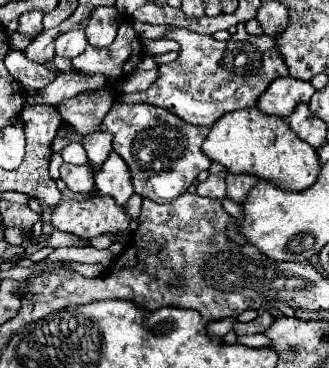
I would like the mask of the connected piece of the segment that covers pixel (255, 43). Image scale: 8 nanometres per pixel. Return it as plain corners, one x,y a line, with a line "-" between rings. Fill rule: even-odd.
238,23
238,29
230,39
216,41
214,37
192,33
186,29
168,29
164,35
166,39
174,39
180,43
182,51
174,63
158,67
160,77
156,83
152,83
142,93
120,93
116,101
120,103
150,103
162,109
168,109
170,113
178,115
186,123
192,125
208,125
216,123
222,115
256,107
258,97
266,91
266,87
278,79
288,75
288,67
282,61
282,57
276,51
276,43
268,35
248,35
244,29
244,23
-
234,83
234,95
228,99
212,99
212,91
222,91

